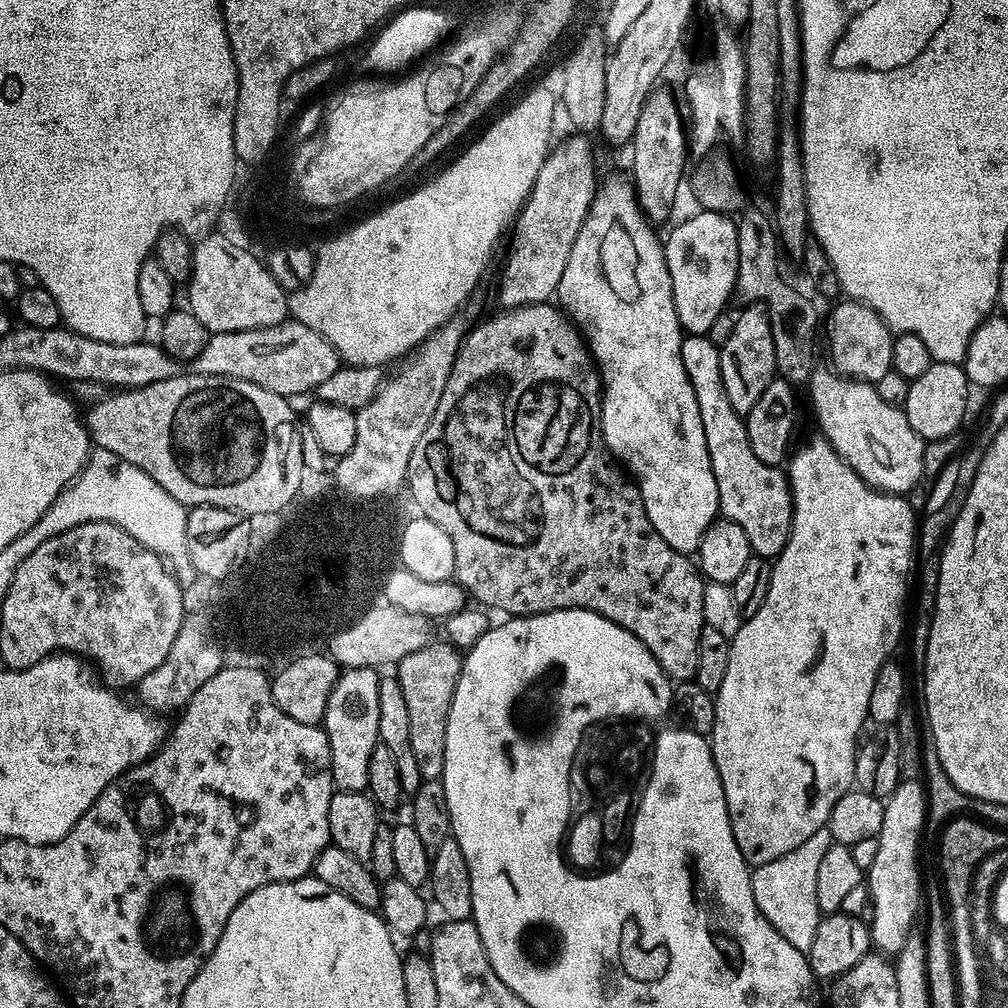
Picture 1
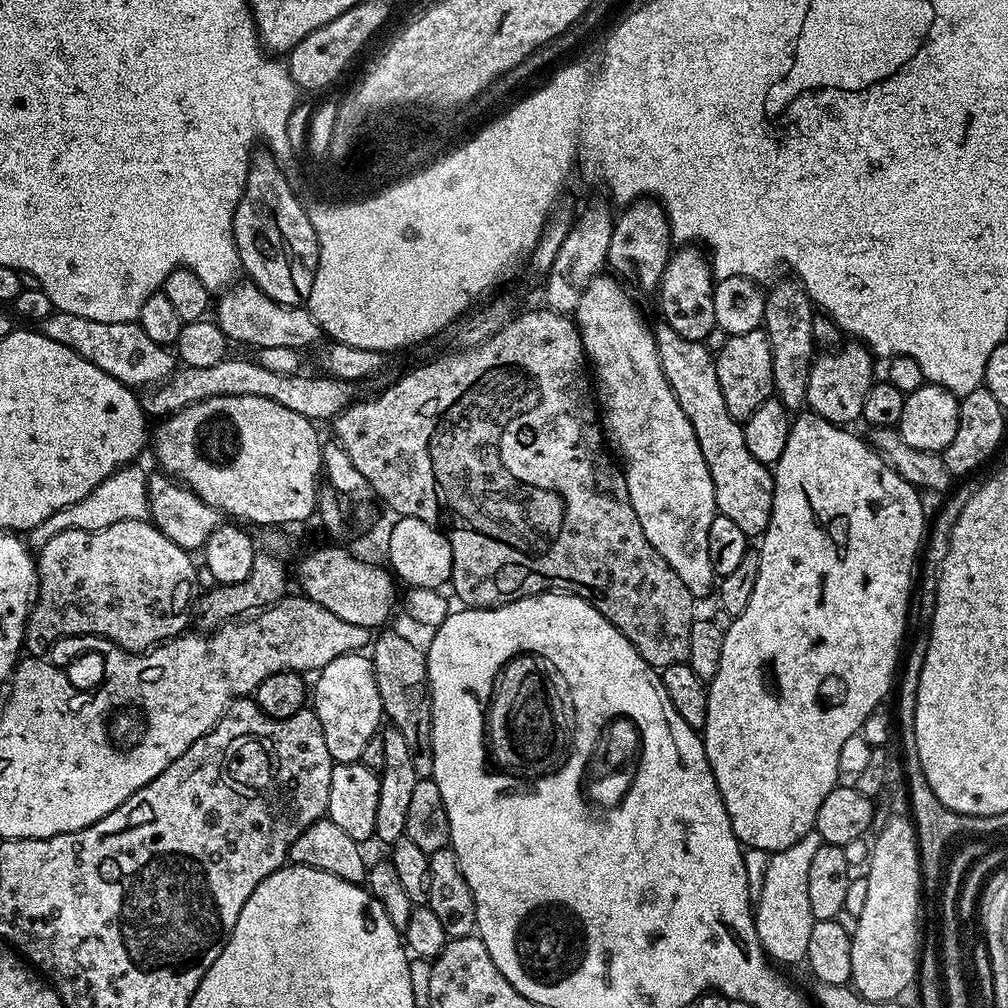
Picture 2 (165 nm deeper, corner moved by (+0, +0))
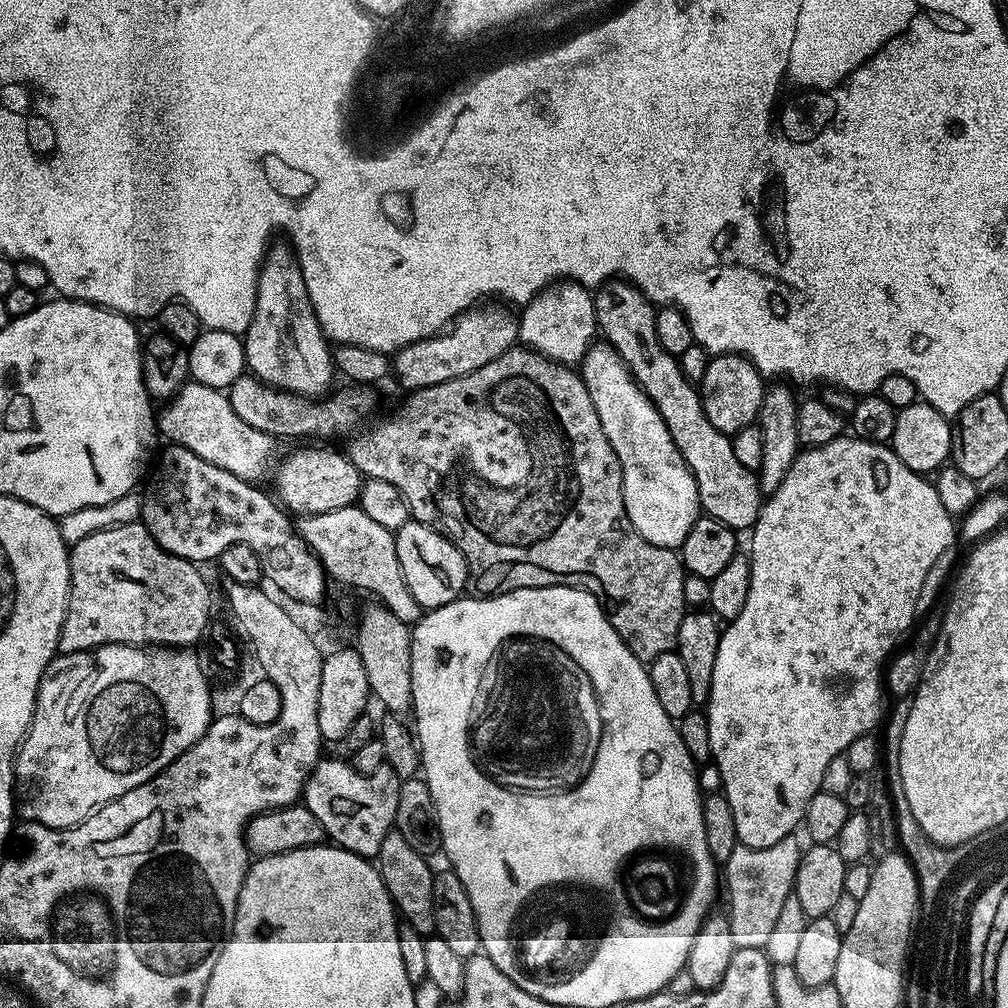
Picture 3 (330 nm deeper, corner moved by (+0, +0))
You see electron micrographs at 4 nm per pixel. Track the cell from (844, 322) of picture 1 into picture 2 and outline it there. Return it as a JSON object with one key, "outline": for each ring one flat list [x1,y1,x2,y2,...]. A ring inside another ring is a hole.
{"outline":[[848,342,835,350,825,351,812,361,810,378,806,386,806,404,813,412,826,418,832,424,852,426,862,417,862,402,866,402,866,390,874,382,872,363,874,357,860,342]]}

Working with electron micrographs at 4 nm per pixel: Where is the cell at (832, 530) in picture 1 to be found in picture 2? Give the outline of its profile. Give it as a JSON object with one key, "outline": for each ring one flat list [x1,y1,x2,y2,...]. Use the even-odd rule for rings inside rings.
{"outline":[[804,410,799,413,797,420,793,419,788,426,788,437,786,438,786,450,782,450,782,458,778,458,778,462,774,466,774,479,772,482,772,513,770,514,770,522,768,529,764,531,762,539,759,541,758,551,760,554,760,565,758,566,758,582,754,582,754,595,750,598,746,610,742,610,742,614,734,617,732,625,727,628,722,642,722,662,718,662,718,674,714,674,714,678,708,684,708,709,706,710,706,722,702,729,702,739,704,741,704,749,706,750,706,758,710,762,710,770,714,774,714,778,718,782,718,790,724,799,724,805,728,811,728,817,732,822,732,829,741,845,745,849,757,848,767,854,781,852,786,850,786,846,794,846,794,842,798,836,804,835,806,830,815,829,816,819,818,818,818,809,822,807,822,802,826,802,826,794,830,794,838,786,836,780,840,776,840,755,844,752,844,747,848,744,848,739,859,733,860,727,866,722,866,718,871,712,881,707,885,703,884,699,888,696,888,691,893,691,894,681,897,679,896,663,902,660,902,652,900,656,900,643,904,640,904,627,908,624,908,599,912,596,912,582,914,586,914,576,912,580,912,571,917,571,918,557,922,552,922,545,926,540,926,520,924,524,924,504,920,501,921,493,910,482,906,482,906,478,902,478,892,469,891,464,876,451,875,447,867,439,864,440,860,436,855,436,852,430,839,424,832,424,826,418,822,418,811,410]]}

